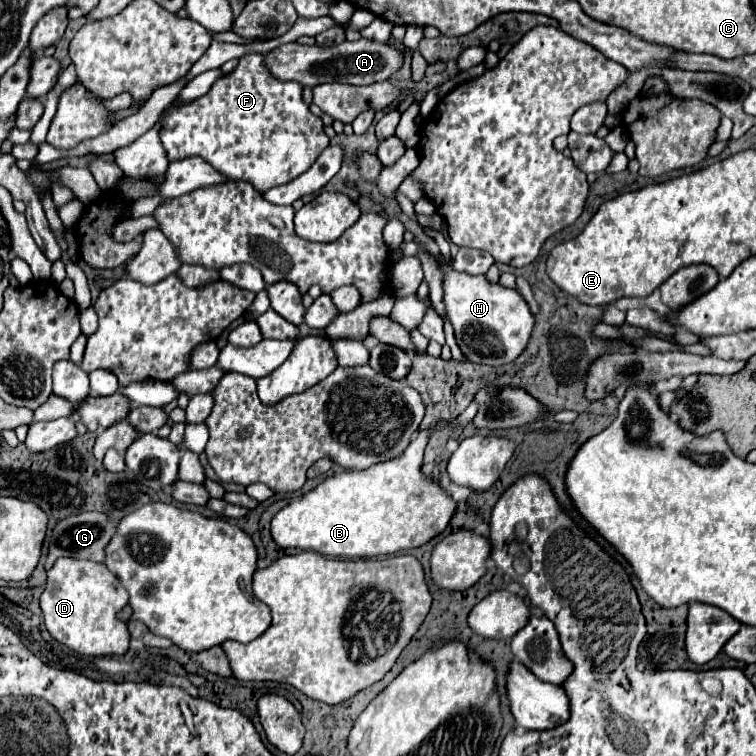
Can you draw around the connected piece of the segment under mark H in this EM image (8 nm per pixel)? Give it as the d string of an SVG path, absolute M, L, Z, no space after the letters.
M435 257L443 273L443 303L447 319L455 329L455 339L465 359L485 365L505 365L515 361L527 345L533 329L533 313L515 291L491 283L485 275L469 275L453 269L453 259Z

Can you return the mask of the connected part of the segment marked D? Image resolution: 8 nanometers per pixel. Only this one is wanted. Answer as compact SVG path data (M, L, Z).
M59 559L47 571L47 583L41 595L41 609L45 627L55 641L81 655L105 657L123 655L129 649L127 623L117 619L117 613L127 605L127 601L129 593L103 563Z

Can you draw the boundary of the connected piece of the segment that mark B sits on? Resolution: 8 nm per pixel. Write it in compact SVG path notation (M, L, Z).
M439 422L435 429L419 431L417 437L411 441L411 445L405 449L405 453L397 459L371 465L369 469L363 469L363 471L343 471L339 475L327 477L323 483L319 483L315 489L311 489L303 497L293 499L289 505L277 511L275 517L271 519L273 541L283 549L289 549L289 547L305 549L305 551L317 551L321 555L347 557L347 559L379 557L379 555L389 555L403 549L425 545L429 539L433 539L447 527L455 511L455 501L445 491L441 491L441 487L435 481L425 481L425 477L419 471L429 437L448 424Z

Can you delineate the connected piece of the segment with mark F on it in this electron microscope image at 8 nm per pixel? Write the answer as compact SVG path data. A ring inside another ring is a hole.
M261 55L241 57L235 71L223 75L219 81L215 81L215 85L211 85L211 93L207 93L207 97L199 97L199 101L189 101L187 105L179 105L179 99L175 99L163 111L159 135L169 161L193 155L203 157L227 179L247 181L261 193L271 187L289 183L291 179L305 173L329 145L321 117L315 117L303 103L303 87L293 81L281 83L271 77L271 73L267 73L263 65Z

